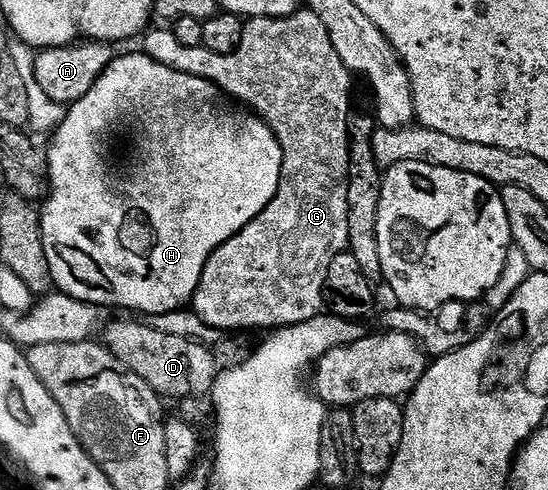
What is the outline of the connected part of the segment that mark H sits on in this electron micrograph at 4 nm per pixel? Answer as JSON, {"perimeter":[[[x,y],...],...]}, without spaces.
{"perimeter":[[[138,53],[138,55],[118,54],[111,61],[111,65],[108,69],[106,69],[99,77],[99,81],[95,81],[95,85],[91,89],[91,93],[87,93],[87,97],[83,97],[78,101],[78,103],[72,104],[72,106],[66,110],[65,120],[57,126],[56,131],[52,132],[51,138],[48,142],[49,141],[49,151],[47,147],[47,158],[49,160],[49,178],[47,180],[48,191],[47,198],[44,200],[44,203],[46,202],[45,208],[42,206],[39,214],[41,217],[43,253],[47,253],[47,261],[54,268],[59,269],[60,294],[69,295],[72,299],[78,299],[84,303],[91,303],[98,309],[104,309],[104,307],[126,307],[129,311],[142,311],[145,315],[169,315],[172,311],[179,310],[184,303],[186,306],[186,304],[192,300],[195,289],[199,285],[199,277],[203,277],[203,269],[207,265],[209,258],[215,253],[215,249],[219,249],[231,237],[238,235],[252,219],[259,217],[259,213],[263,213],[263,209],[267,209],[267,205],[273,200],[275,193],[279,189],[279,177],[281,176],[281,170],[283,169],[283,149],[279,145],[279,141],[275,137],[273,130],[271,130],[270,127],[258,117],[258,115],[254,115],[253,112],[248,109],[242,109],[240,106],[234,105],[227,98],[225,92],[217,88],[214,83],[211,83],[201,77],[195,77],[194,75],[188,75],[182,71],[171,69],[170,67],[155,61],[150,58],[149,55],[144,53]]]}

